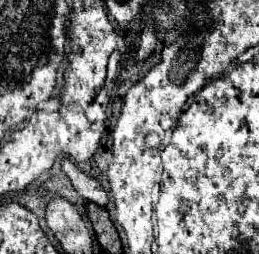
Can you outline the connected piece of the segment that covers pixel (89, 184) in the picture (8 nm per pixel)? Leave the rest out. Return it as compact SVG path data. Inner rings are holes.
M64 158L62 160L62 170L66 172L66 176L70 178L72 186L76 188L76 192L82 198L86 198L86 200L90 200L90 202L94 202L98 206L106 206L108 204L108 194L104 192L104 188L100 186L100 182L94 180L94 178L90 178L90 176L86 176L72 160Z

